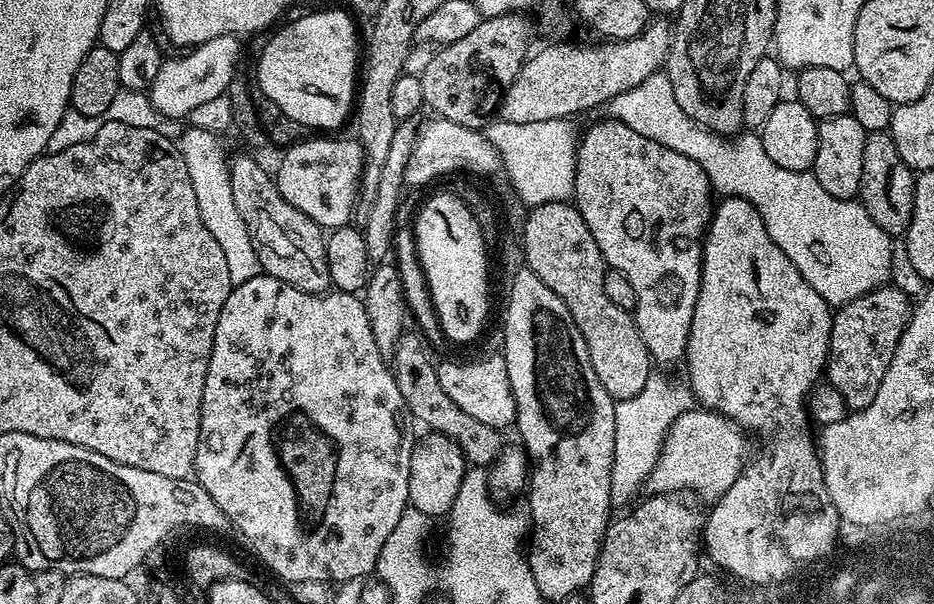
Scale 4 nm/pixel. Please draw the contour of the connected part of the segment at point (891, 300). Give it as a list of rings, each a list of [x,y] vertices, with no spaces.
[[[892,287],[876,288],[835,309],[828,343],[826,380],[842,394],[849,409],[862,410],[874,402],[874,394],[878,394],[886,370],[890,370],[890,358],[894,358],[894,350],[898,350],[898,342],[912,317],[913,305],[910,300],[908,304],[907,294]]]

